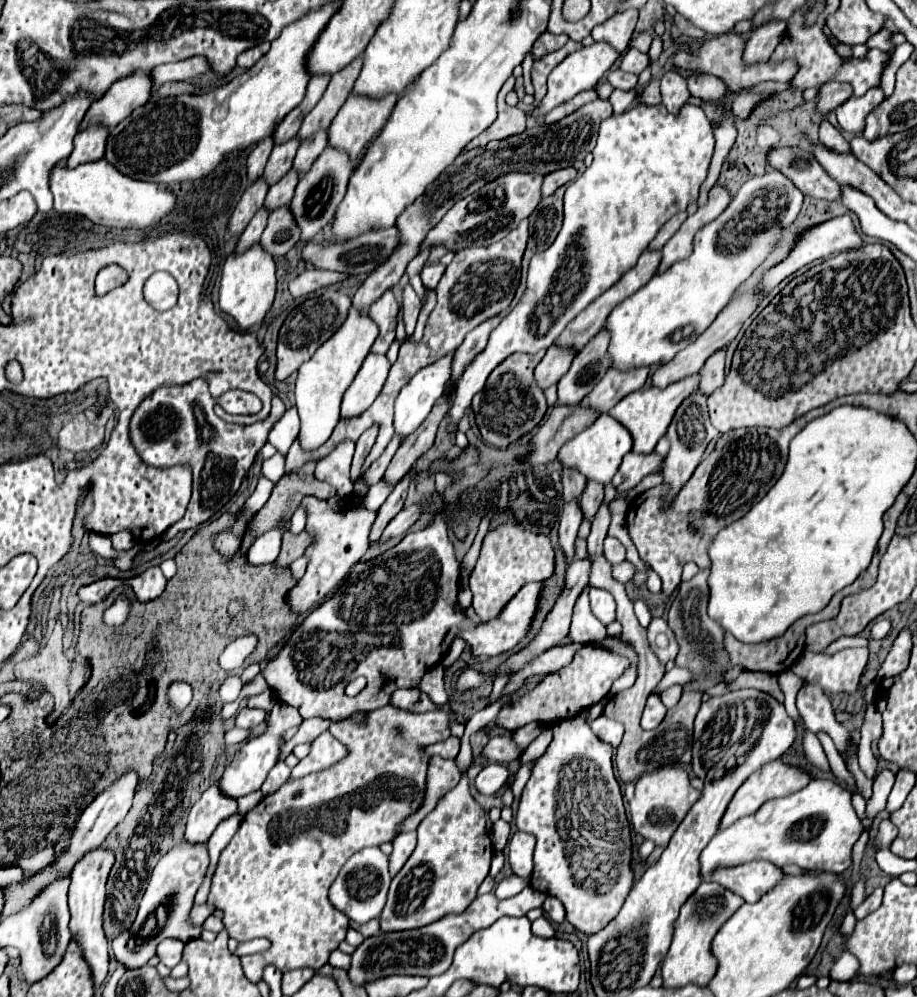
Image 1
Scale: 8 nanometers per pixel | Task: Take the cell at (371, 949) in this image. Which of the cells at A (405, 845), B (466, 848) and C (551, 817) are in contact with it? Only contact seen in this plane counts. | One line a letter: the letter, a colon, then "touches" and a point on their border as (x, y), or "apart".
A: apart
B: touches (431, 922)
C: touches (537, 889)

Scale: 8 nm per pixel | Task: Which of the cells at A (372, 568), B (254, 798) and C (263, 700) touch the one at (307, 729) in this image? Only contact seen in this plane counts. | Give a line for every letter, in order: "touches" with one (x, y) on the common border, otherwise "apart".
A: touches (322, 717)
B: apart
C: apart

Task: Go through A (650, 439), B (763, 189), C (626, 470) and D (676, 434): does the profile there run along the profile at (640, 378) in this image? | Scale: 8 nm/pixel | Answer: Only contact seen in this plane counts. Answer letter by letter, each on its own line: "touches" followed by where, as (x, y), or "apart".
A: touches (623, 397)
B: touches (631, 369)
C: apart
D: apart

